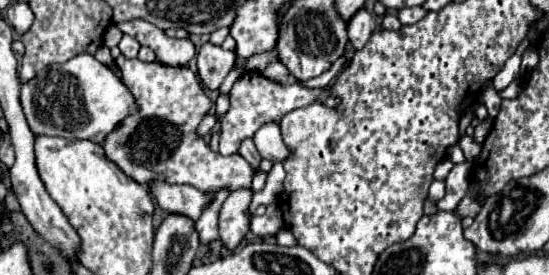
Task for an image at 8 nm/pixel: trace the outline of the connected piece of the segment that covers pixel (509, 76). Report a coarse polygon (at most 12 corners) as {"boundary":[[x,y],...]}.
{"boundary":[[529,40],[507,60],[503,70],[493,78],[495,90],[507,88],[519,76],[521,54]]}

